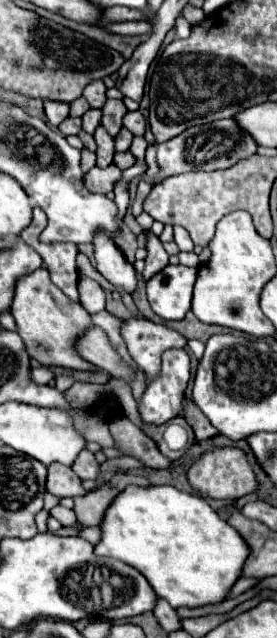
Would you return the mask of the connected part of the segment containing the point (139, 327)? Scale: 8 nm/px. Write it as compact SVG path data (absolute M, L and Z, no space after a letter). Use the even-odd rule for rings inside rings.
M140 318L122 320L120 334L128 346L128 354L136 364L140 364L138 368L144 370L146 384L150 384L150 380L160 372L164 350L186 346L186 338L176 330Z

